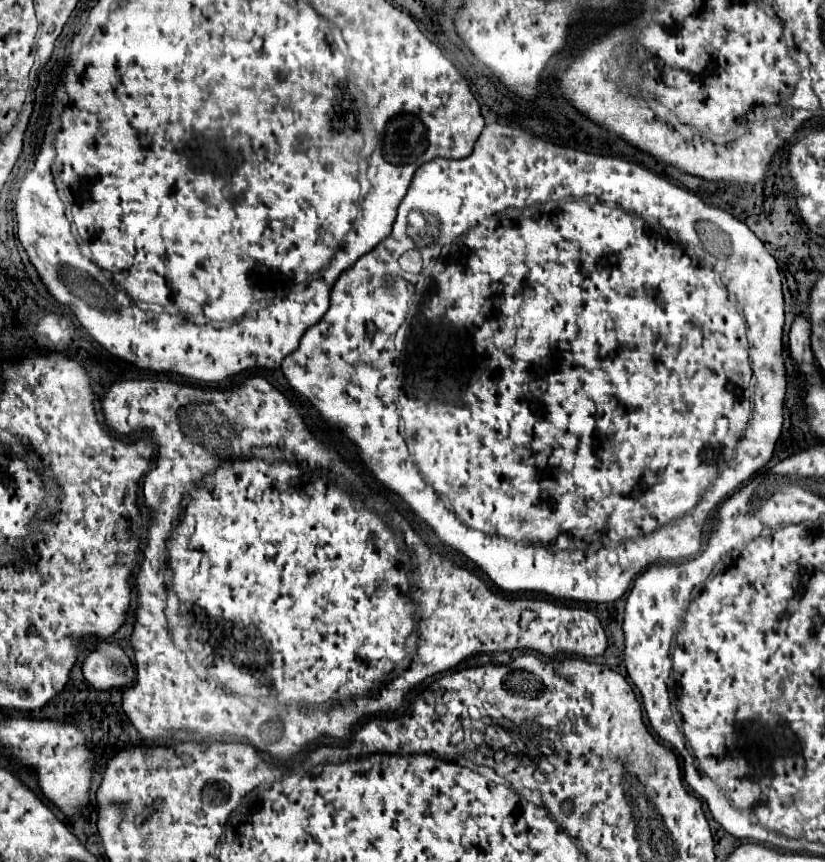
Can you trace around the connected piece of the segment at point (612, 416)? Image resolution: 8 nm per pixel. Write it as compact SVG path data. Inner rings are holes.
M492 123L492 125L486 125L484 131L480 133L480 137L476 141L476 147L474 147L470 157L460 159L460 161L434 159L434 161L428 161L428 163L424 163L416 169L412 185L410 185L406 197L402 199L402 203L398 207L398 217L394 221L392 233L382 243L378 243L370 253L362 255L350 269L346 269L340 275L340 279L332 287L330 309L326 311L326 315L318 323L314 323L312 327L306 329L306 333L300 339L300 347L284 359L282 373L284 373L286 381L290 383L290 387L296 393L300 393L302 397L306 397L330 427L338 427L350 441L354 441L360 461L386 489L400 495L408 503L408 507L414 511L414 515L420 517L446 547L450 547L454 551L460 551L460 553L464 553L464 557L472 559L500 589L512 591L512 593L516 593L516 591L536 591L536 593L552 595L556 599L572 599L572 601L586 601L586 603L612 603L628 591L632 579L638 573L642 573L646 567L650 567L654 563L660 563L660 561L678 561L678 559L692 557L700 549L700 543L702 543L700 533L704 531L704 527L708 523L708 517L713 516L714 509L772 459L774 445L781 436L784 393L786 393L786 371L784 371L784 359L782 359L782 329L784 329L784 297L782 297L782 281L780 281L780 273L778 273L778 263L766 251L764 243L748 229L746 223L738 221L736 217L732 217L724 209L718 209L718 207L704 203L700 196L686 191L686 189L669 179L650 173L648 169L644 169L636 163L630 163L630 161L624 161L624 159L618 159L618 157L602 157L602 155L592 155L592 153L560 147L560 145L554 145L554 143L548 143L544 139L534 137L532 133L528 133L524 129ZM414 209L422 215L436 217L436 221L438 221L438 227L434 227L434 223L430 223L426 237L424 237L424 233L422 235L418 233L418 239L410 237L410 231L408 231L410 225L406 223L406 215ZM428 235L432 237L432 243L424 241L424 239L428 239ZM408 249L418 249L422 253L422 259L424 259L422 271L416 273L416 275L402 271L400 265L398 265L398 257ZM368 321L372 321L376 325L376 333L374 333L372 341L368 341L368 337L366 337L366 323ZM542 545L550 545L550 547L556 547L556 549L598 549L598 547L600 549L598 551L550 551L550 547L542 547Z

